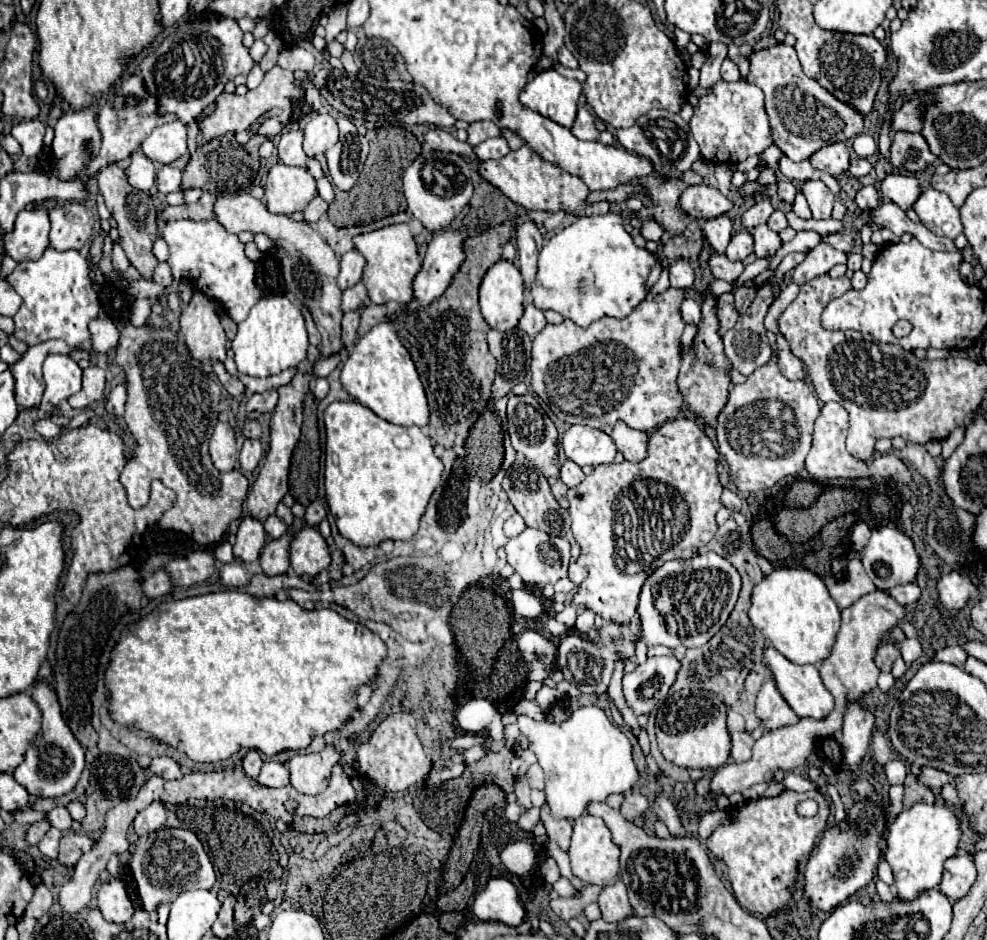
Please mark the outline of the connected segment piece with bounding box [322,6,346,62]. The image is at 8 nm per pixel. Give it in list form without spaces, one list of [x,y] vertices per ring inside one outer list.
[[[336,6],[330,10],[328,18],[326,18],[326,46],[322,50],[322,58],[324,62],[328,62],[328,42],[334,40],[334,36],[338,36],[342,30],[346,30],[346,6]]]

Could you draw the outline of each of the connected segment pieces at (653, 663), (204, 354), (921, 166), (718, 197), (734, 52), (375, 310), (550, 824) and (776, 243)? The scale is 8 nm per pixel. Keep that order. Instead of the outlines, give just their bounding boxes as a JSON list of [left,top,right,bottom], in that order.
[[622,654,682,716],[180,292,226,360],[890,132,938,174],[680,182,734,220],[728,44,748,78],[358,306,386,338],[542,802,572,850],[752,224,782,256]]

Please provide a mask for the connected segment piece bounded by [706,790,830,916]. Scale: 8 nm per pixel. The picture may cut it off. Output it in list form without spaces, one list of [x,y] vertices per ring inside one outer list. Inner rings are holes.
[[[784,790],[776,798],[744,802],[738,808],[736,822],[720,826],[712,832],[706,846],[712,856],[728,866],[728,880],[732,882],[734,896],[744,910],[768,916],[788,904],[792,896],[788,886],[796,880],[798,862],[812,852],[816,838],[826,828],[828,814],[830,810],[826,798],[818,790],[802,794]],[[808,798],[818,802],[818,814],[814,818],[804,818],[796,812],[796,806]]]

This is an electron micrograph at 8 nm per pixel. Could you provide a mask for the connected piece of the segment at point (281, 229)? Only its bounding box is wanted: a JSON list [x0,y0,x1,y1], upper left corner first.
[214,190,344,354]

